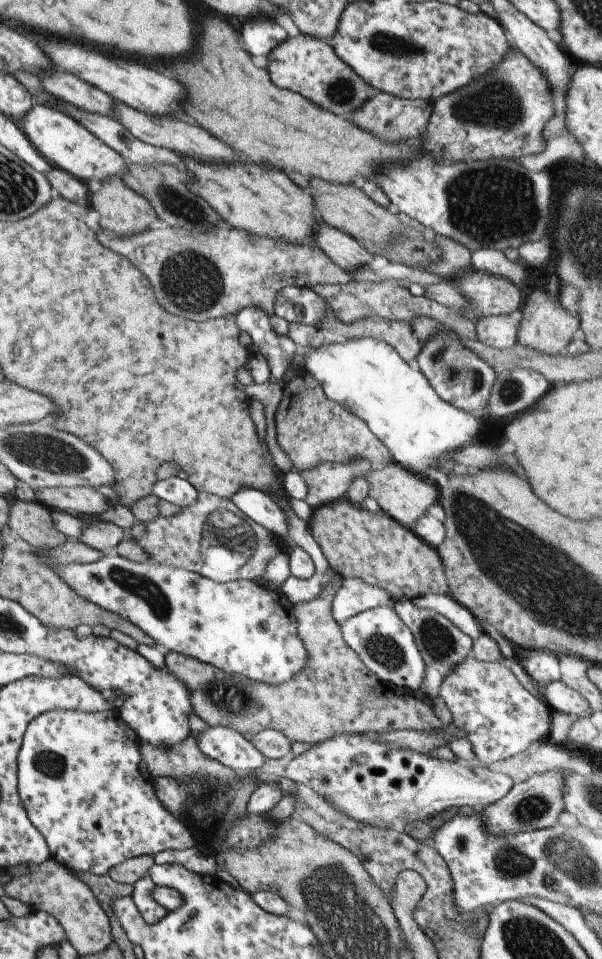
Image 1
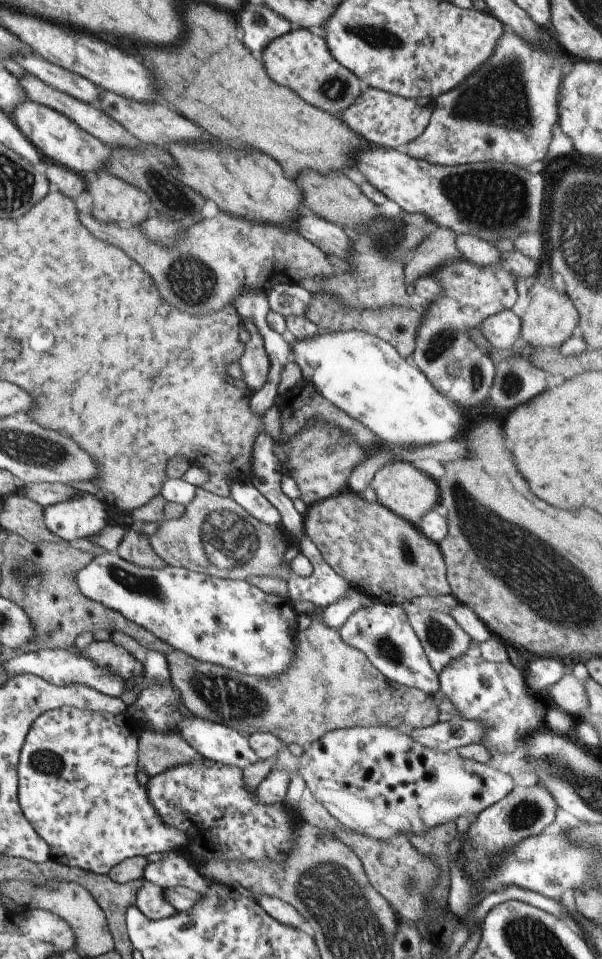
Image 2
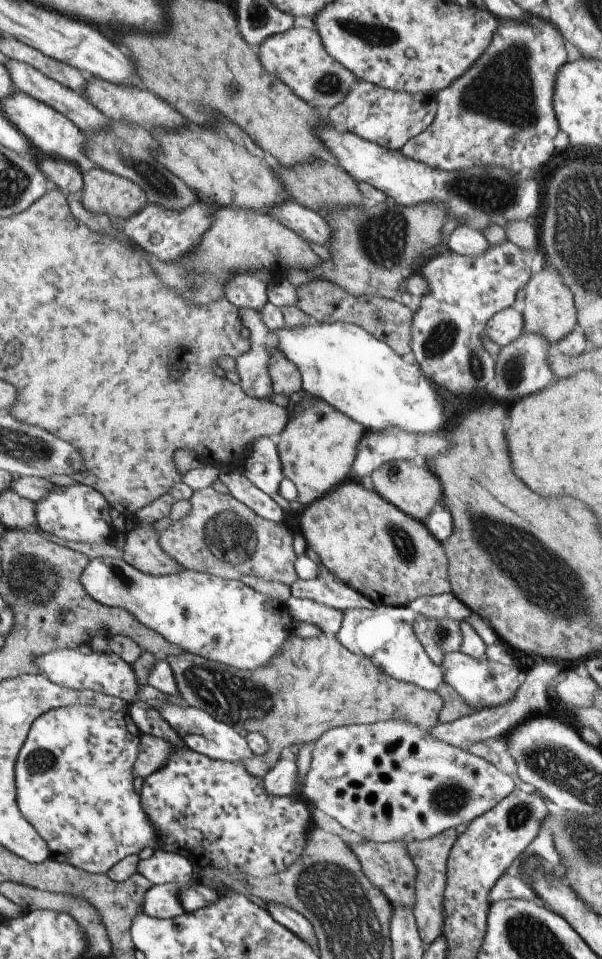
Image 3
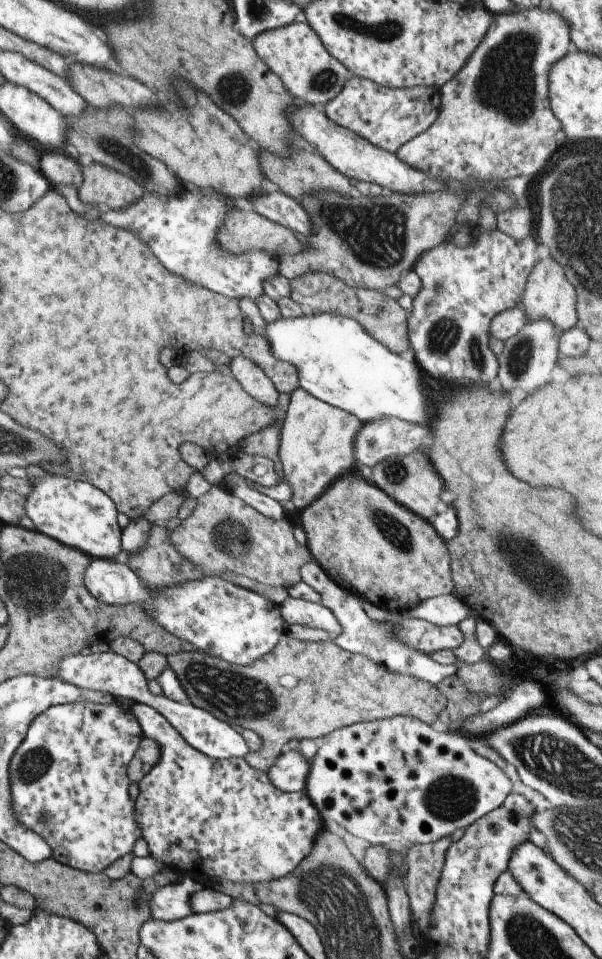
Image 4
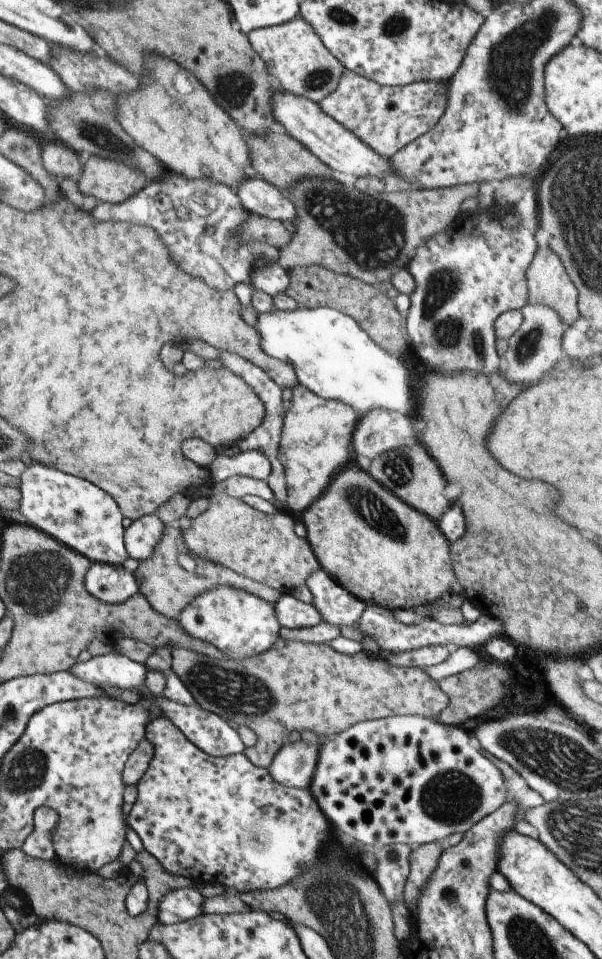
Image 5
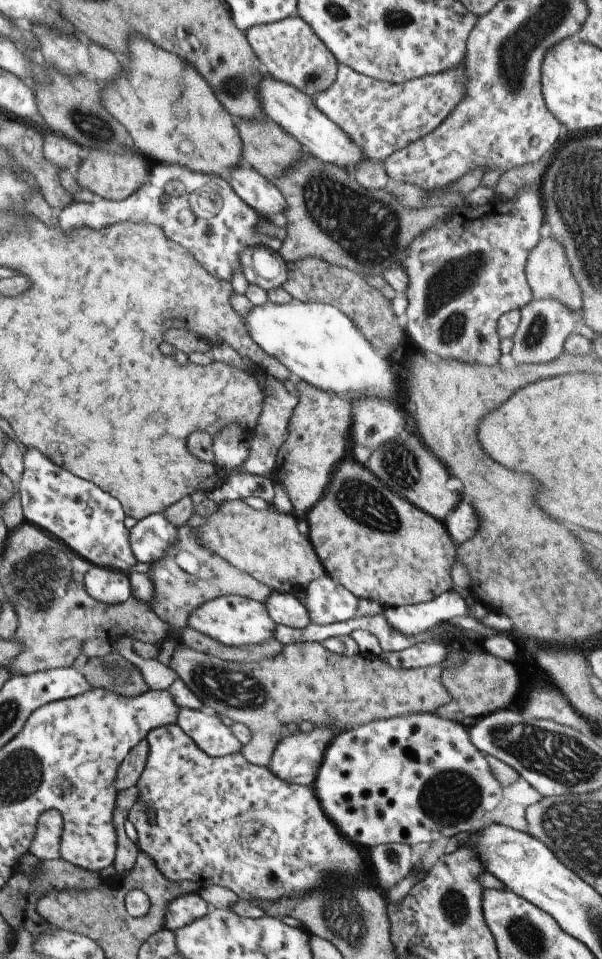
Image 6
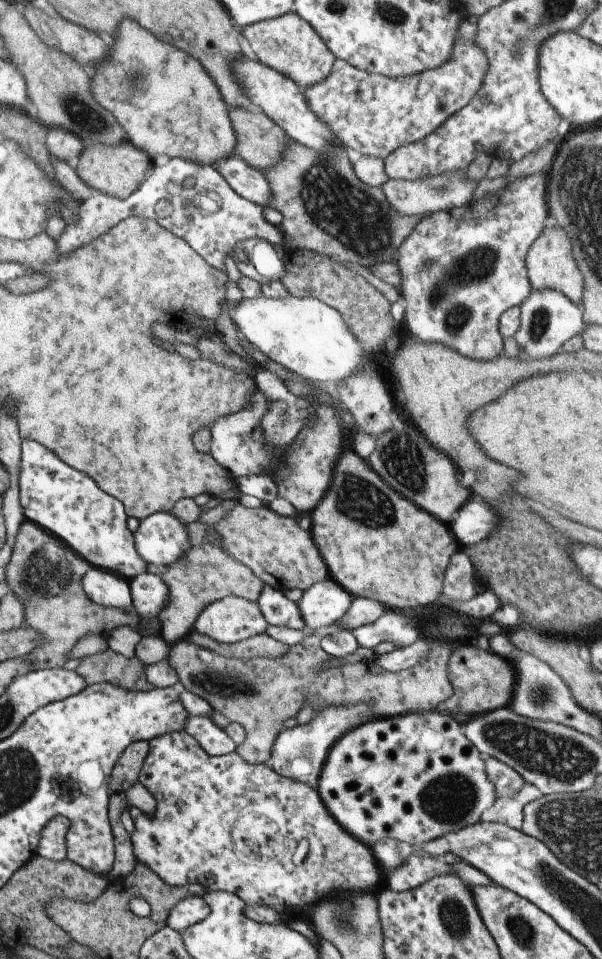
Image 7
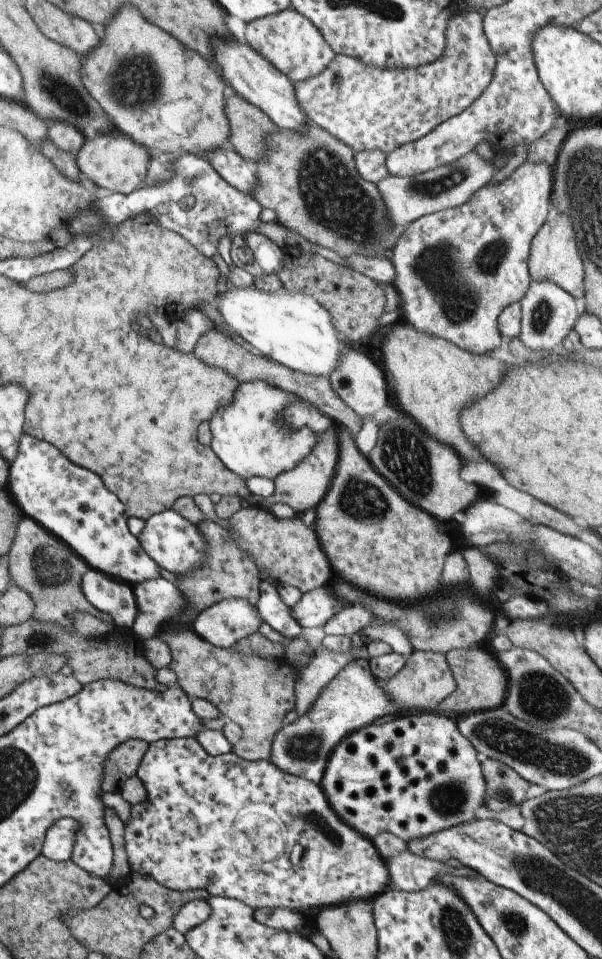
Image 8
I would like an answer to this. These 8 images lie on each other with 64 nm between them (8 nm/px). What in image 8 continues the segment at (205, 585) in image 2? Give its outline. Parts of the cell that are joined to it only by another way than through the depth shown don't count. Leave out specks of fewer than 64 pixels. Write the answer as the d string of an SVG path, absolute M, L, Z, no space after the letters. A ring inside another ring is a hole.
M88 568L80 578L79 588L85 600L99 612L109 614L113 625L130 627L136 620L134 592L125 582L113 580L98 570ZM228 598L199 612L192 627L213 647L228 649L236 646L242 638L257 633L261 623L252 604Z

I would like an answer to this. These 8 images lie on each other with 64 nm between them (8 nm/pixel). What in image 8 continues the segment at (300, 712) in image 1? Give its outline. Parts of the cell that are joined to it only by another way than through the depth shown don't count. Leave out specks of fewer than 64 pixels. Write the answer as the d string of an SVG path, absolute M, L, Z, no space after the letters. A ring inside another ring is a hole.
M171 623L162 625L152 635L153 638L161 638L167 648L169 648L170 661L168 667L176 676L176 686L190 698L209 701L222 715L223 718L233 721L241 729L241 738L231 746L231 751L235 756L246 761L270 760L270 746L275 732L281 728L283 716L294 710L295 692L293 692L293 682L300 670L285 658L265 659L259 656L247 656L241 654L236 646L222 649L213 647L211 643L201 639L193 627L173 628ZM412 651L407 657L403 668L399 669L389 680L374 678L375 684L389 696L391 704L398 713L434 712L436 706L455 690L455 681L445 662L445 655L436 652Z

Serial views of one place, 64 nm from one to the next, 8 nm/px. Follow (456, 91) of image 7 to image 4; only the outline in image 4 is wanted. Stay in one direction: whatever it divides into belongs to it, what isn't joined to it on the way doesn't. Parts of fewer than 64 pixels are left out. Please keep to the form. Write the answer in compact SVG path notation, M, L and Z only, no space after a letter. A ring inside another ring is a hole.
M349 74L341 92L320 109L335 124L393 154L401 145L435 122L440 111L440 94L435 86L389 88Z

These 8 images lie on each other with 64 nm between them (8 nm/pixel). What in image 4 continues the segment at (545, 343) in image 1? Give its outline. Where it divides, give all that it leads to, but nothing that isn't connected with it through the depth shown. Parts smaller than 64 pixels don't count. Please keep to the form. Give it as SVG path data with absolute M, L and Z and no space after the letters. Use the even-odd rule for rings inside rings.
M551 256L537 260L531 266L529 274L527 274L521 302L525 308L526 320L535 322L539 318L547 318L553 324L553 328L557 328L560 333L569 330L578 322L574 287L565 278L562 266L559 266Z

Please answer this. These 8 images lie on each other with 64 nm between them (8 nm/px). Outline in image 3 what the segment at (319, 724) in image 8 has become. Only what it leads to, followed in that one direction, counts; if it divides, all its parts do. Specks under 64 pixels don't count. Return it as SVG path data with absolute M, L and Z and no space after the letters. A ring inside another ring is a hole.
M295 760L277 761L263 776L263 790L271 796L294 795L298 786Z

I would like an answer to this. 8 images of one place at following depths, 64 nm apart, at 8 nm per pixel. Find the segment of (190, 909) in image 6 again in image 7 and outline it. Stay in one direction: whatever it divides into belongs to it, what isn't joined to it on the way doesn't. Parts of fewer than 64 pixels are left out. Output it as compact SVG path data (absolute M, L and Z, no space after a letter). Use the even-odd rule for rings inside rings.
M187 896L175 904L167 917L166 926L183 932L187 926L207 918L207 914L209 907L200 896Z

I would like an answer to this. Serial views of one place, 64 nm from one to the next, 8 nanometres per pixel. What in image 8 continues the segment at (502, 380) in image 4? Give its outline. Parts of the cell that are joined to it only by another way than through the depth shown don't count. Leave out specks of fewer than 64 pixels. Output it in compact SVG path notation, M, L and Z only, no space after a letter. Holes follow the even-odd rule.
M549 280L541 282L530 281L530 284L518 305L520 306L520 331L518 340L533 350L538 356L550 355L550 351L565 339L571 330L574 330L577 320L577 306L575 300L565 290Z

